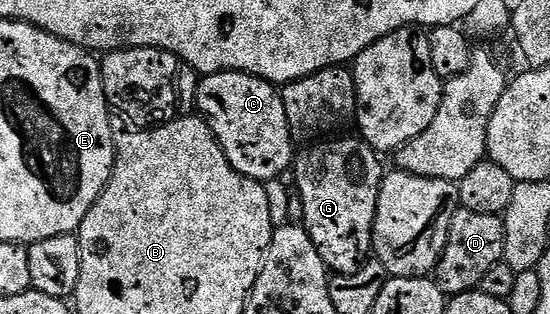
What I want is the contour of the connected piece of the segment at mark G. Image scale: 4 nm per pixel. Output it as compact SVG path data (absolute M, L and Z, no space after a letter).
M327 138L322 142L312 143L298 153L293 161L295 188L298 200L303 207L301 227L307 231L306 239L316 247L327 270L339 278L347 278L359 268L363 255L372 251L373 222L377 214L377 198L383 185L385 167L380 153L364 144L362 139L343 140L347 138Z

